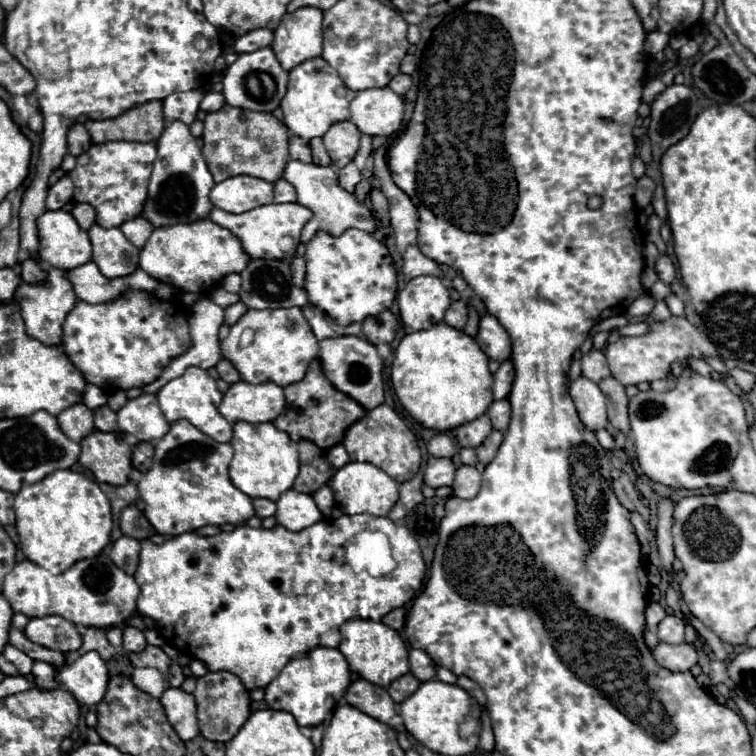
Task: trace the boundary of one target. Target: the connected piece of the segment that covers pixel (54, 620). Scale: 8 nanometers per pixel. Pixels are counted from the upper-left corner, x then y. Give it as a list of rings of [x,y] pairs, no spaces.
[[[48,615],[42,619],[30,619],[24,627],[24,635],[46,649],[52,651],[76,651],[82,645],[82,635],[78,627],[58,615]]]

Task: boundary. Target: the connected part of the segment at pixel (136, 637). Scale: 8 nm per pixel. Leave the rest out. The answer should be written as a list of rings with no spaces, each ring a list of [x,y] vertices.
[[[126,627],[124,629],[124,643],[122,647],[126,651],[144,651],[146,647],[146,639],[144,639],[144,633],[136,627]]]

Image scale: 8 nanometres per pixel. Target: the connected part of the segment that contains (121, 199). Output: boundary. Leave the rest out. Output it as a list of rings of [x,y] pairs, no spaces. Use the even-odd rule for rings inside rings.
[[[108,141],[102,145],[92,145],[84,155],[76,157],[76,167],[70,171],[74,199],[80,203],[90,203],[96,209],[96,223],[100,227],[120,227],[128,219],[142,213],[154,159],[156,143]]]

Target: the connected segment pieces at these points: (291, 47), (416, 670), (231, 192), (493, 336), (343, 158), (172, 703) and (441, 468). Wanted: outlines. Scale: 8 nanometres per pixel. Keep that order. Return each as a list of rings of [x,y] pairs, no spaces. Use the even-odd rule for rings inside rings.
[[[300,7],[300,11],[286,13],[274,31],[272,51],[276,53],[280,65],[290,71],[306,59],[318,57],[322,53],[322,11],[316,7]]]
[[[420,649],[410,651],[410,671],[418,681],[430,681],[436,677],[436,669],[430,655]]]
[[[238,175],[216,183],[214,189],[210,191],[210,201],[214,203],[214,207],[222,211],[244,213],[254,207],[272,203],[272,197],[274,197],[272,189],[274,185],[264,179]]]
[[[487,314],[480,319],[476,341],[490,359],[500,363],[510,359],[510,337],[496,317]]]
[[[340,121],[340,123],[334,123],[324,133],[322,139],[324,139],[326,151],[332,159],[332,165],[340,169],[340,167],[346,167],[358,153],[360,131],[352,121]]]
[[[168,687],[162,693],[160,703],[164,705],[166,717],[172,723],[172,727],[176,729],[176,733],[180,735],[182,741],[190,741],[190,739],[194,739],[200,733],[198,719],[196,719],[194,695],[186,693],[182,689]]]
[[[430,457],[426,463],[424,483],[438,489],[438,487],[450,487],[454,481],[454,463],[444,457]]]

